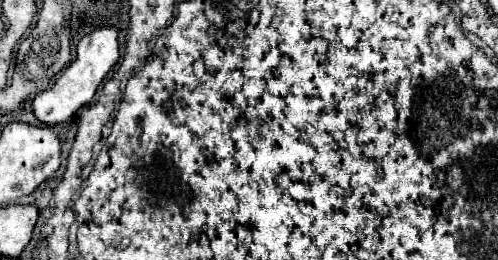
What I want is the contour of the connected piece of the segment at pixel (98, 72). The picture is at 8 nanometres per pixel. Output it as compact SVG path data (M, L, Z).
M98 28L90 34L86 34L76 48L76 58L62 72L58 82L52 88L40 92L32 100L32 112L38 118L38 122L44 126L54 126L54 124L66 122L68 118L74 116L74 112L78 108L92 102L100 82L110 72L110 68L116 64L118 56L120 56L120 52L118 52L118 30L116 28Z

